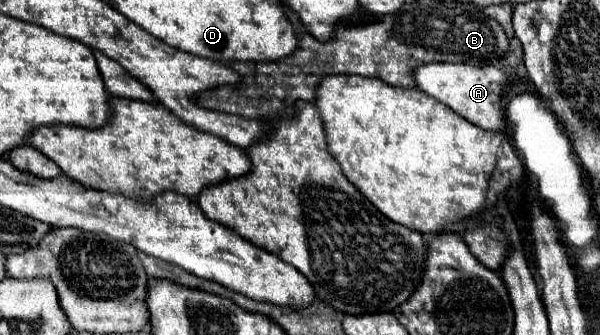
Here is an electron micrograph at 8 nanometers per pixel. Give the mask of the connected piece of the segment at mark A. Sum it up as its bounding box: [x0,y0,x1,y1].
[413,62,511,132]

